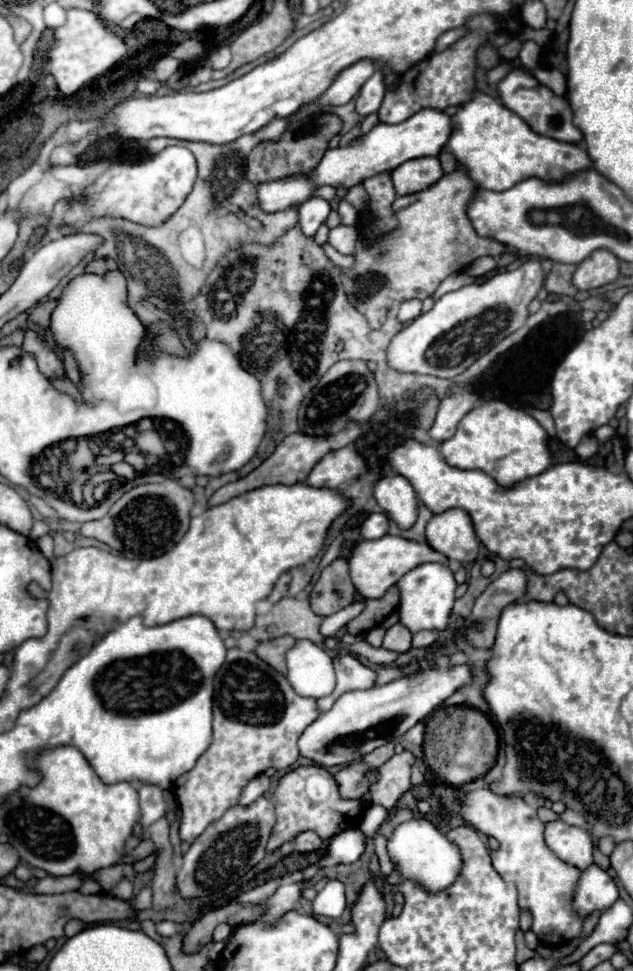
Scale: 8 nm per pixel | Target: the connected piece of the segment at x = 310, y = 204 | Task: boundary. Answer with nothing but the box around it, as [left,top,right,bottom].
[300,197,330,237]

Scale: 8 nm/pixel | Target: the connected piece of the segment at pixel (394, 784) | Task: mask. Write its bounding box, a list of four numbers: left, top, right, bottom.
[370,751,414,811]

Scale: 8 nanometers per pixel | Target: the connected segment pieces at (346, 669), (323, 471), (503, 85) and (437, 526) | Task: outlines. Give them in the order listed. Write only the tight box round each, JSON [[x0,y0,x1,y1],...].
[[318,655,376,713],[306,445,366,489],[498,69,582,143],[426,509,480,563]]

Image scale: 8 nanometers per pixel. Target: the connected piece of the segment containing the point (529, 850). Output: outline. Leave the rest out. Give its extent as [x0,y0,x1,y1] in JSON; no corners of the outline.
[462,789,584,945]

